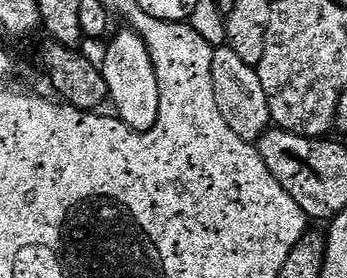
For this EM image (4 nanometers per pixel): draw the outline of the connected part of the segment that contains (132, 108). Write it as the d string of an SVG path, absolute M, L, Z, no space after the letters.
M123 28L113 38L106 43L107 51L103 54L103 62L101 61L110 105L115 105L114 113L119 121L131 130L151 130L161 113L161 84L157 80L155 59L149 56L145 40L141 40L141 36L137 36L132 29Z

